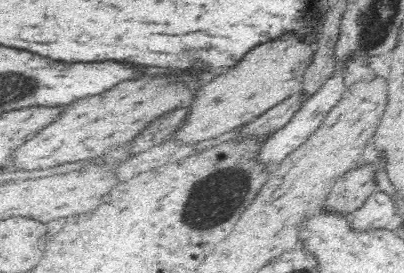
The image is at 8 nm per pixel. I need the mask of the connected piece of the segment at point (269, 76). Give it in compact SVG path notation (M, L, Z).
M293 36L257 46L255 50L251 50L251 54L247 54L247 58L243 58L243 62L239 62L237 68L227 70L195 92L183 124L173 132L169 140L197 144L217 138L220 134L231 132L256 119L272 106L299 92L299 84L303 84L301 76L315 52L317 44L301 44Z

